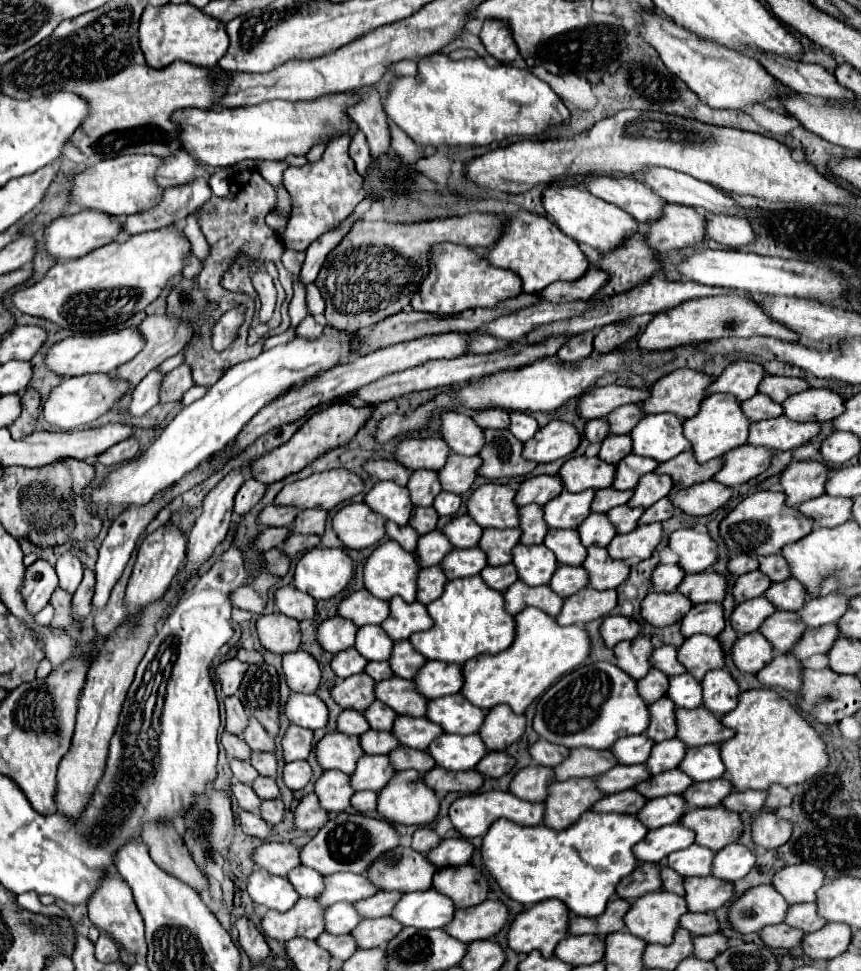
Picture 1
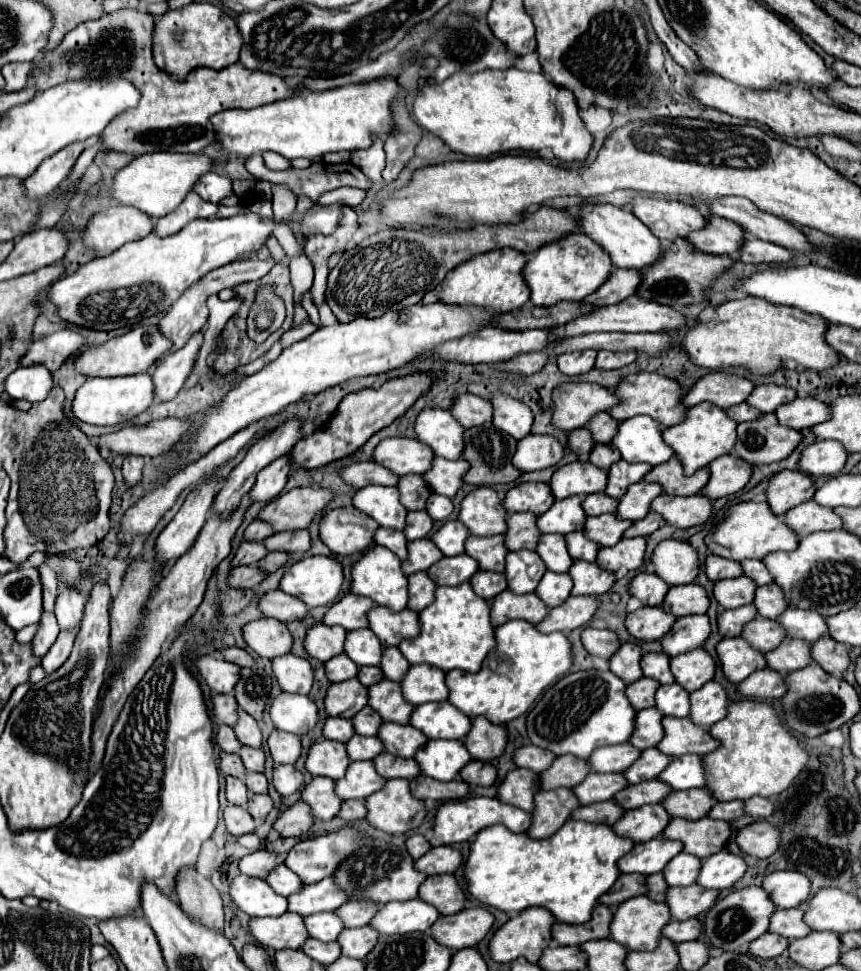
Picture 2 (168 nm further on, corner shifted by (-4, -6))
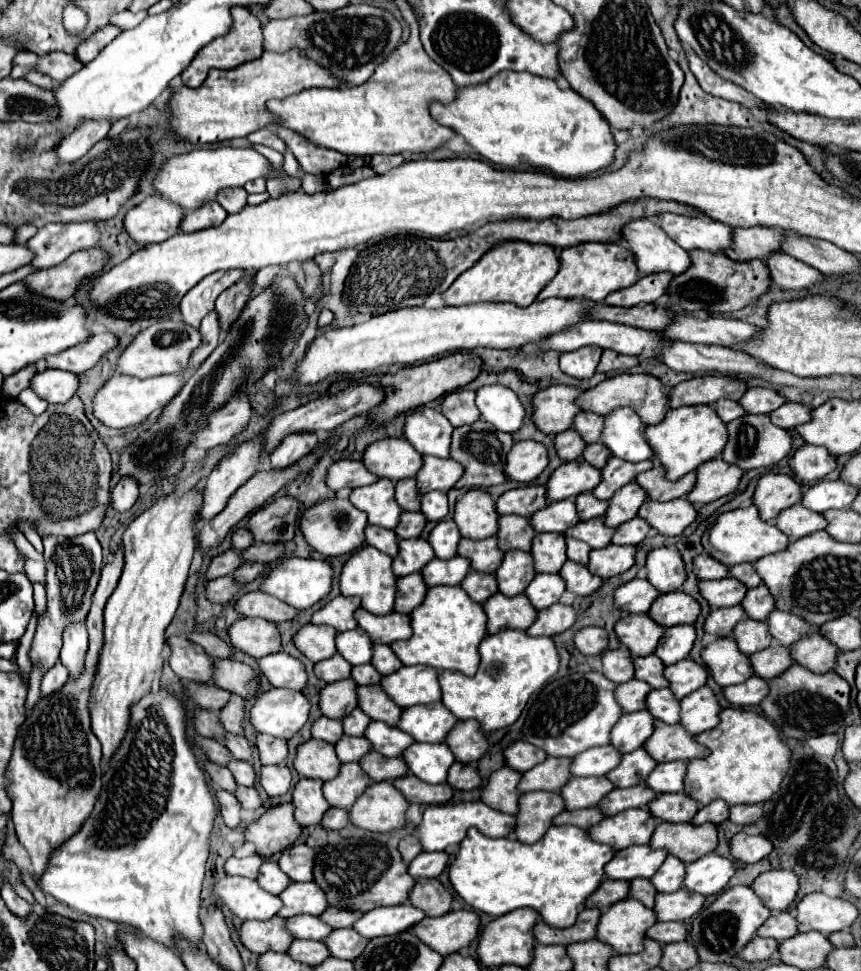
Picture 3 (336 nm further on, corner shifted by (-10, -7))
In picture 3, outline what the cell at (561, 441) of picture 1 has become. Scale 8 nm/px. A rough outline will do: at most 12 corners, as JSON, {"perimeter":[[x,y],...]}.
{"perimeter":[[518,441],[508,453],[506,475],[534,481],[548,465],[538,441]]}

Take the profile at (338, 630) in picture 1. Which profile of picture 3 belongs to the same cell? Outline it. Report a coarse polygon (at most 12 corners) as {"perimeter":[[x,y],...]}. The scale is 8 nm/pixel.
{"perimeter":[[304,625],[294,645],[314,663],[336,655],[336,631]]}

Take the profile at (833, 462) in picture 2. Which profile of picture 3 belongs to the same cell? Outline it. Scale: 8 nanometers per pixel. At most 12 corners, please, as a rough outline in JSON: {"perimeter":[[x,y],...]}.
{"perimeter":[[804,445],[790,465],[800,481],[820,481],[836,469],[824,447]]}

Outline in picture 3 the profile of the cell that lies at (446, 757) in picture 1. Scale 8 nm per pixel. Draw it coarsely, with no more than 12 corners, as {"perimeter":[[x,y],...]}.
{"perimeter":[[412,743],[404,761],[418,779],[446,783],[456,757],[446,743]]}

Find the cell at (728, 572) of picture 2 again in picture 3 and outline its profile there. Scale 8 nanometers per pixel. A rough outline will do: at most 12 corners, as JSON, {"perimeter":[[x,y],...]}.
{"perimeter":[[708,553],[694,559],[698,579],[730,577],[724,563],[714,561]]}

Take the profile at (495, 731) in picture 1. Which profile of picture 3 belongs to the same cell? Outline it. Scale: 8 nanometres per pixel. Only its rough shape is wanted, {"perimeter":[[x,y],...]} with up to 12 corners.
{"perimeter":[[476,719],[458,721],[446,745],[460,763],[488,751]]}

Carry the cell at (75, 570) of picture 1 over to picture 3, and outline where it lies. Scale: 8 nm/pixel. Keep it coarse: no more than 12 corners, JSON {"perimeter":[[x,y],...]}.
{"perimeter":[[68,623],[60,661],[78,677],[88,649],[86,623]]}

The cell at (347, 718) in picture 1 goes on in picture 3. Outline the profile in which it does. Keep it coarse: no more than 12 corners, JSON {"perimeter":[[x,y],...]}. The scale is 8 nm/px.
{"perimeter":[[320,717],[312,725],[312,737],[336,743],[342,721]]}

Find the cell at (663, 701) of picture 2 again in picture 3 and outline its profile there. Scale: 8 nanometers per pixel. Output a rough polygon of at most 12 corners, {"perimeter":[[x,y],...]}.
{"perimeter":[[670,689],[648,693],[648,711],[672,725],[680,721],[680,701]]}

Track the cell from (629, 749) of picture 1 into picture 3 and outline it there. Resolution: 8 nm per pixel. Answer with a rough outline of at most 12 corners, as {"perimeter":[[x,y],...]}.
{"perimeter":[[592,747],[572,759],[574,777],[600,777],[616,769],[622,753]]}

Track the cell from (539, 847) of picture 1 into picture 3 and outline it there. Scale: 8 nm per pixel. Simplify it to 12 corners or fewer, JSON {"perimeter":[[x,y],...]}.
{"perimeter":[[574,825],[532,845],[474,827],[450,865],[492,917],[576,923],[614,849]]}

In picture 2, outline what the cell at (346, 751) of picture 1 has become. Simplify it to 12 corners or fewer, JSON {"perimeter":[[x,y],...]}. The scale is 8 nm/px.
{"perimeter":[[342,742],[310,746],[304,766],[312,776],[338,780],[350,760]]}

